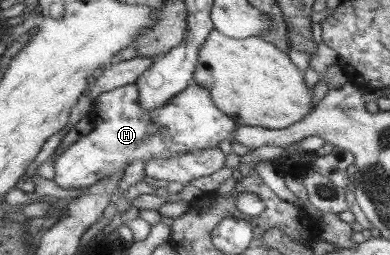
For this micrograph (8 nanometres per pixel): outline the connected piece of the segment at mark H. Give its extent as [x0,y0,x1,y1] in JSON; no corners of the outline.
[52,83,235,190]

